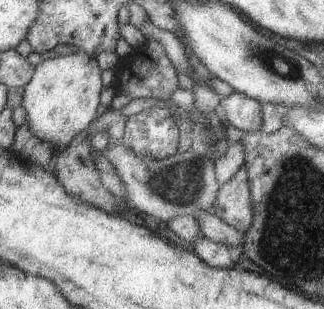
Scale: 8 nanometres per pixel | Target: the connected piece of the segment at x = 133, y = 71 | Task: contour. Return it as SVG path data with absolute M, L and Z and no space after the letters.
M147 36L147 40L135 48L131 48L131 54L125 58L119 58L117 66L113 68L113 84L111 88L115 90L115 94L125 94L131 100L143 98L143 100L167 100L171 98L171 94L179 88L177 84L177 68L175 64L167 58L163 40L155 42L151 36Z

